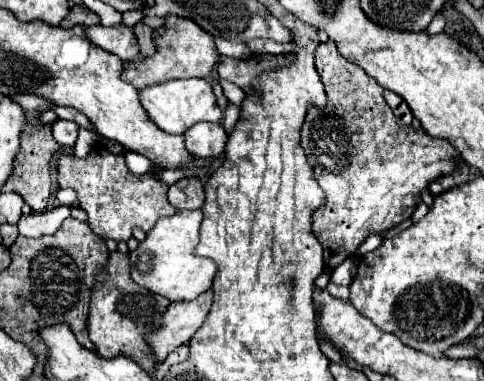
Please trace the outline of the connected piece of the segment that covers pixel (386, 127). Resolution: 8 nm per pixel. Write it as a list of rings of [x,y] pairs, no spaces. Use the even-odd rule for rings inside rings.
[[[332,41],[316,47],[316,71],[324,83],[328,105],[322,111],[310,109],[302,127],[302,147],[326,193],[326,207],[314,215],[312,227],[324,247],[326,271],[334,271],[358,251],[368,235],[384,233],[410,219],[420,191],[430,181],[454,171],[458,153],[446,139],[434,139],[424,129],[420,129],[420,137],[406,137],[382,97],[382,87],[346,61]]]

